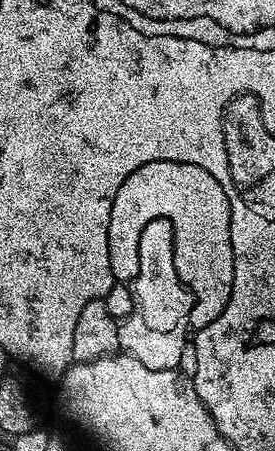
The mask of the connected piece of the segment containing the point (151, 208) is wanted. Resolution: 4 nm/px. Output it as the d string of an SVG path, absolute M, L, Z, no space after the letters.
M149 162L138 170L133 170L125 182L117 190L113 198L113 210L109 210L109 226L107 227L107 257L111 267L111 275L116 281L130 281L136 274L135 256L139 256L139 228L151 220L151 216L171 216L175 220L175 236L183 236L183 240L175 240L179 244L179 264L187 264L187 268L195 268L195 272L187 272L185 284L195 298L190 317L190 327L198 330L213 322L225 310L229 298L234 289L235 243L233 242L233 230L231 228L231 215L229 214L229 202L222 183L211 184L211 180L217 180L213 173L203 171L203 192L199 192L199 166L193 166L189 162L165 162L160 166L157 162Z

